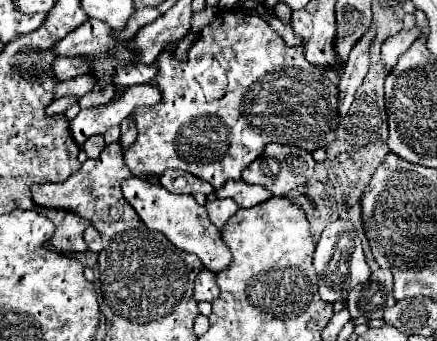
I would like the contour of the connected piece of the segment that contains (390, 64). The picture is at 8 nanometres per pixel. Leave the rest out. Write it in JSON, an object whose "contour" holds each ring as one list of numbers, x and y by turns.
{"contour":[[415,25,415,27,411,27,409,31,407,31,407,29,399,31,397,35,389,37,389,39,383,43,383,47,381,47,381,61,383,61,383,67,385,67,387,73,393,71,393,67,397,65,399,57,403,55,403,51,407,51,407,49,411,47,411,43,419,37,419,33,421,33,421,27]]}

